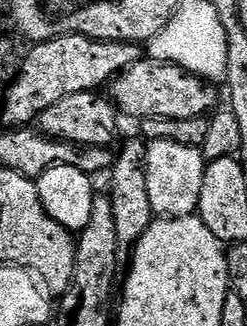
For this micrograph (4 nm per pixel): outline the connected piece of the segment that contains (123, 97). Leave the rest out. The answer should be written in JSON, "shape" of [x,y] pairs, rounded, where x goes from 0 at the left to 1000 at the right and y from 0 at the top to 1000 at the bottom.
{"shape":[[[571,181],[547,187],[510,221],[490,224],[466,248],[449,252],[445,307],[490,350],[547,365],[785,365],[789,359],[838,362],[899,310],[870,258],[826,236],[789,236],[717,199],[668,187]]]}

